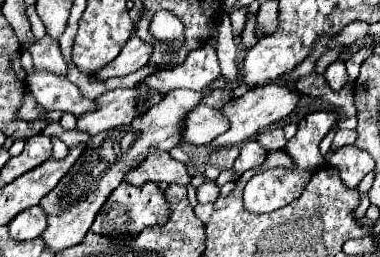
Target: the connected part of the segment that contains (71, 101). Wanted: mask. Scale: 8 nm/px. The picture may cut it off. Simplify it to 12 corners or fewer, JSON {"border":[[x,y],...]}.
{"border":[[22,64],[28,88],[44,110],[74,116],[96,110],[64,76]]}

